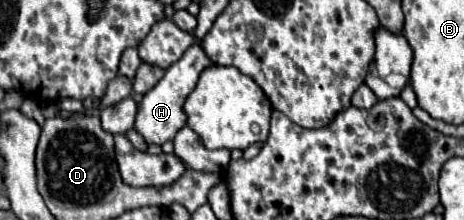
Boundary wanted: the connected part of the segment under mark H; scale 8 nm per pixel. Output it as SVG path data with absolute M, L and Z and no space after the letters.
M196 40L186 50L186 54L166 70L164 78L156 84L156 88L152 88L152 92L144 94L144 98L140 100L140 112L136 116L134 130L138 130L144 136L146 144L160 144L162 146L166 140L172 140L176 136L176 132L188 122L188 116L184 112L184 102L190 96L190 92L196 88L200 74L210 66L214 66L214 62L206 56L204 48Z

